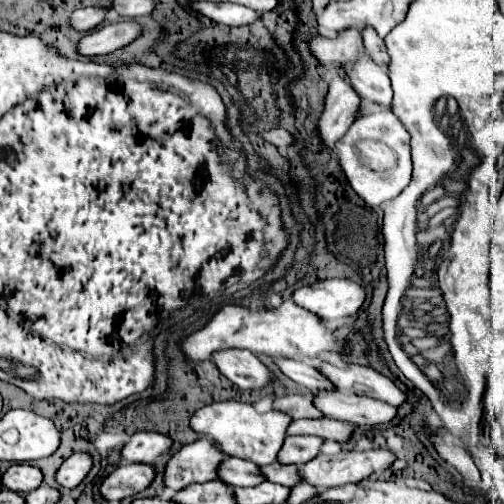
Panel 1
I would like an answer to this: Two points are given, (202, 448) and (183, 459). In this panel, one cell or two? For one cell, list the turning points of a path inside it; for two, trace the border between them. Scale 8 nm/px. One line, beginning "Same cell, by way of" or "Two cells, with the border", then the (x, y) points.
Same cell, by way of (192, 452)

